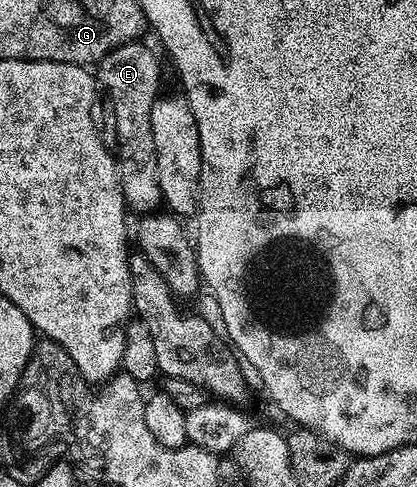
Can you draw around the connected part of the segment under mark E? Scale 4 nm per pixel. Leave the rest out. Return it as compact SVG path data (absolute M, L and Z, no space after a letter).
M132 42L130 44L123 44L119 48L115 48L110 52L104 60L100 60L97 65L97 84L100 89L107 91L107 100L111 103L111 116L115 119L115 140L119 143L119 152L117 148L117 167L119 170L119 185L123 191L123 198L128 209L136 208L136 213L146 214L152 210L158 209L161 204L161 197L159 194L159 183L157 182L157 154L153 146L153 130L151 129L151 111L153 110L153 102L160 95L159 89L159 60L140 42Z

